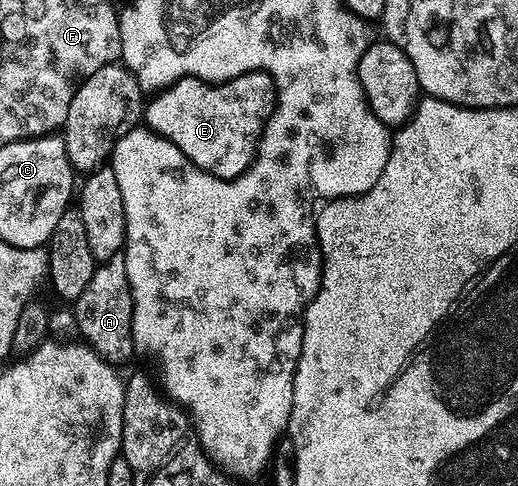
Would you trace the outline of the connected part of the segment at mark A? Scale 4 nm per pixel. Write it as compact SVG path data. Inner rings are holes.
M125 255L102 261L85 290L73 300L76 329L97 355L112 366L120 366L137 352L133 338L133 294L129 274L125 270Z

